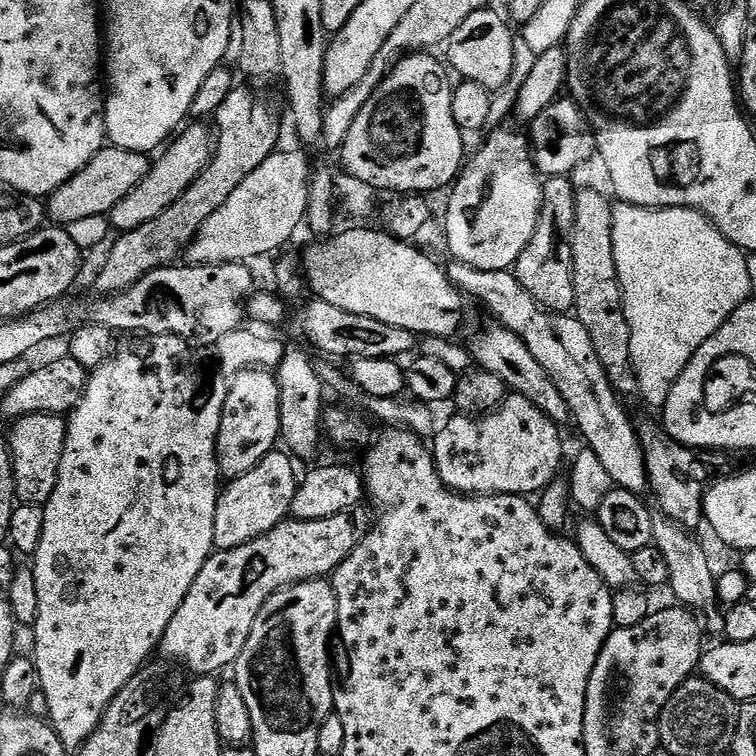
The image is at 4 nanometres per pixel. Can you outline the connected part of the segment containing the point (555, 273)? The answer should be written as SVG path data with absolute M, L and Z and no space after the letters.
M550 176L543 181L544 193L540 206L538 226L522 254L514 265L518 282L522 282L524 289L549 312L571 313L576 307L574 302L574 282L572 281L572 231L574 230L574 206L576 192L572 188L573 181L566 176Z

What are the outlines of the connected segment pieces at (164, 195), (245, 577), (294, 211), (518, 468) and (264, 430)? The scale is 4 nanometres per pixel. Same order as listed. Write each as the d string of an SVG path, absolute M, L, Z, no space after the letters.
M189 123L187 127L159 153L159 156L161 155L160 161L158 161L157 164L155 161L155 163L149 167L148 173L138 182L138 186L134 186L134 190L130 190L130 194L126 194L126 198L122 198L122 202L118 202L118 206L112 208L110 224L117 233L132 232L135 228L141 228L143 224L149 224L151 220L158 218L158 214L162 214L162 210L166 210L174 201L182 198L185 190L199 178L204 167L212 160L214 155L213 133L211 131L208 133L207 130L200 125L203 123L192 123Z
M361 506L350 512L334 514L334 518L321 520L283 520L274 530L246 542L242 546L222 548L213 551L208 561L198 570L198 578L194 578L194 586L182 598L182 606L170 618L170 626L166 626L166 634L160 639L159 655L173 665L181 664L189 668L196 676L220 674L223 668L231 669L242 654L246 642L250 638L250 630L254 630L254 622L262 610L262 606L276 592L289 588L292 584L301 584L307 580L322 580L331 577L336 567L346 559L358 546L358 542L366 535L370 527L367 507Z
M277 150L275 152L272 152L270 154L270 158L266 158L266 162L262 162L262 166L258 166L258 170L254 170L254 174L250 174L247 176L246 179L242 181L242 186L238 186L238 190L234 190L234 194L230 194L230 198L226 198L226 202L222 206L218 206L218 210L214 210L214 214L210 214L210 218L206 218L206 222L202 222L202 226L198 230L198 234L193 238L192 244L190 247L188 247L188 251L186 253L186 260L189 265L194 264L243 264L245 262L253 262L252 260L256 260L259 258L259 256L268 256L271 254L271 252L279 253L281 250L279 248L284 248L287 246L288 243L292 240L292 235L295 234L296 231L299 230L299 228L302 228L302 225L305 223L307 214L308 214L308 195L310 194L310 182L312 180L312 174L314 171L314 164L311 164L310 161L308 161L308 156L304 152L283 152L283 150Z
M509 395L504 403L494 412L473 418L467 414L456 414L456 417L436 436L436 444L431 445L436 457L436 469L447 488L461 494L491 496L527 497L528 492L539 494L557 479L560 459L564 456L564 448L560 445L561 429L538 406L530 403L525 396Z
M263 368L237 372L231 377L227 390L216 439L216 461L221 477L235 478L254 470L260 459L277 447L280 438L280 391L275 375Z

